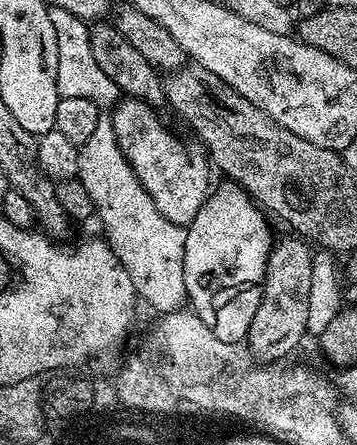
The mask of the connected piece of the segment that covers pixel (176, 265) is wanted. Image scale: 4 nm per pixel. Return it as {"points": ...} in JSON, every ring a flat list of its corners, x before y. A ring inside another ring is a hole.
{"points":[[81,181,83,187,87,187,87,195,91,195,94,206,96,205,109,205,109,209,96,208,96,216,101,220,101,225,105,228,104,236,107,238,110,245,113,246,115,255,123,263,123,267,127,271,127,275,131,275,131,283,135,287,138,298,142,302,145,301,153,309,158,309,158,314,164,315,180,310,186,304,187,298,185,295,185,280,183,279,183,251,185,250,185,229,180,225,171,224,166,221,151,220,149,215,141,213,141,209,133,209,133,205,137,205,137,197,133,197,132,181]]}

